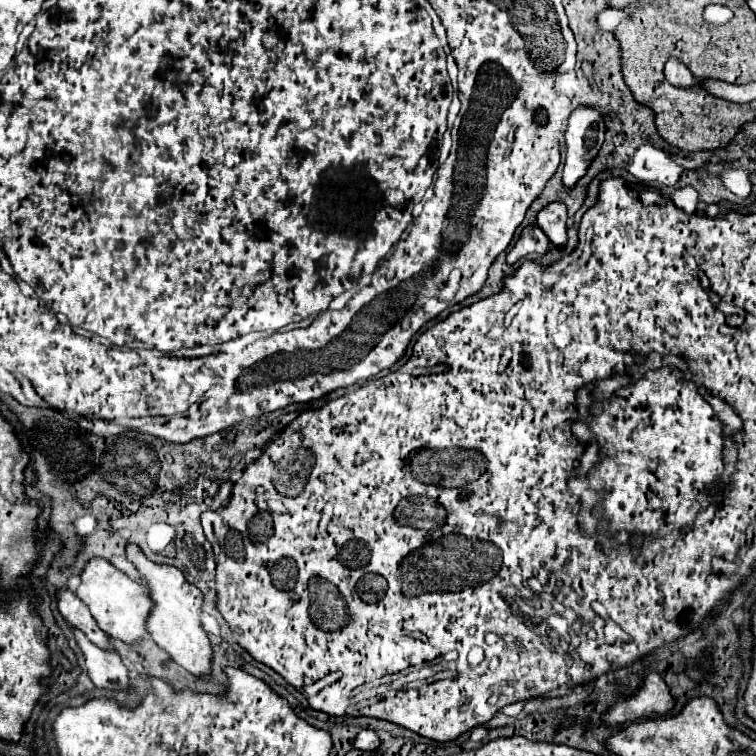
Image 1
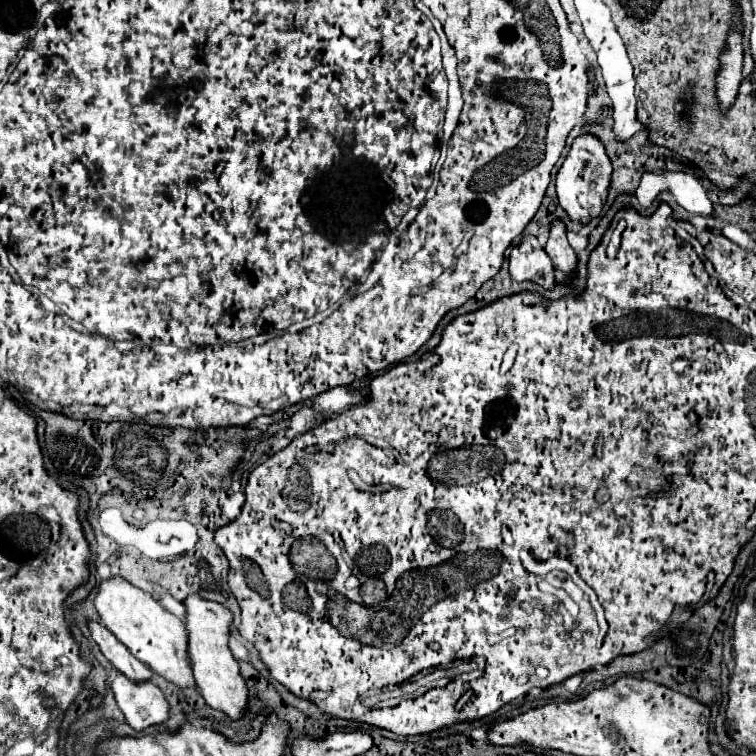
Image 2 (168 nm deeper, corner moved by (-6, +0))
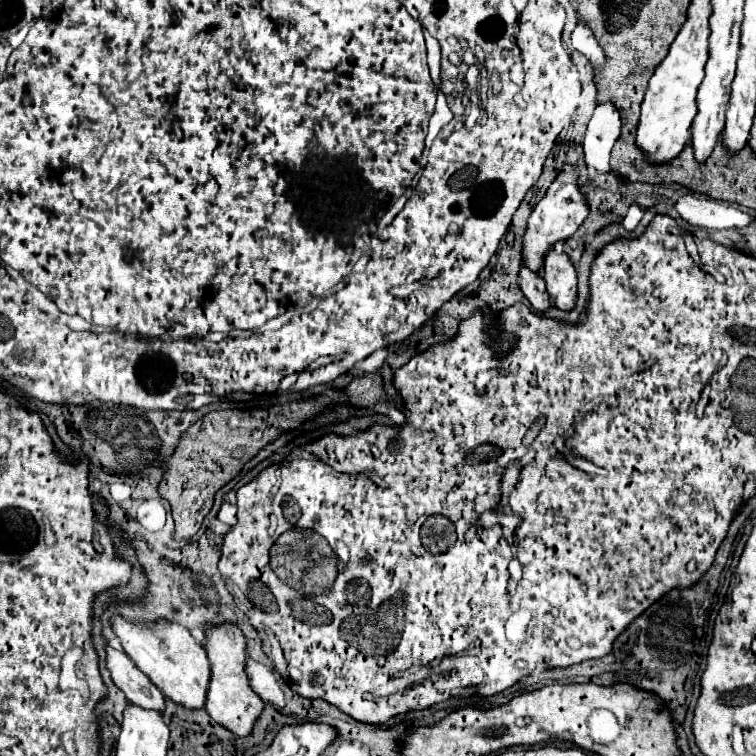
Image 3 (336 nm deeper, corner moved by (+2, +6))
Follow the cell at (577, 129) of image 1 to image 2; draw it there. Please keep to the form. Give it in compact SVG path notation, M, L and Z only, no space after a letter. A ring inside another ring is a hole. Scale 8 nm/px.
M594 136L576 138L556 176L558 204L570 216L572 222L588 224L592 218L596 218L602 212L606 198L608 198L610 176L612 176L612 164L610 164L610 158L606 156L600 140Z

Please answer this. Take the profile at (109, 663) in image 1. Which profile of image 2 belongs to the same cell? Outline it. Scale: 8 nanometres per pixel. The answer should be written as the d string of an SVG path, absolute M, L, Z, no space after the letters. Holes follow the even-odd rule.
M116 674L110 688L126 722L136 732L164 724L168 720L168 702L160 688L156 688L152 682L148 682L148 686L132 686L128 678Z

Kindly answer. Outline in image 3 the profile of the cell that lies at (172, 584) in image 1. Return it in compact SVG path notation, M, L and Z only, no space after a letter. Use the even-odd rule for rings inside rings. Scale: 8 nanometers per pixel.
M204 624L204 638L206 638L206 654L210 660L210 688L206 694L206 710L208 714L222 724L224 728L232 730L238 736L248 736L256 716L260 716L264 702L260 696L250 688L248 676L244 672L246 664L246 638L234 624Z

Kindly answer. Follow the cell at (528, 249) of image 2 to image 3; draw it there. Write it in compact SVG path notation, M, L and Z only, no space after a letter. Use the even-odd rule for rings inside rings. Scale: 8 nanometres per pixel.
M520 264L518 280L520 280L522 292L526 294L526 298L530 300L534 310L544 312L550 308L550 296L548 296L546 284L544 284L544 278L538 272L528 272L528 268L524 268L524 264Z

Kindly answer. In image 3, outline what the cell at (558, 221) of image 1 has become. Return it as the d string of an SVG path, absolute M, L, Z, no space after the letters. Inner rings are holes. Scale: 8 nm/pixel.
M552 246L552 252L548 252L548 256L544 258L544 280L554 304L562 310L572 310L576 302L576 270L570 258L564 252L556 252L554 246Z

